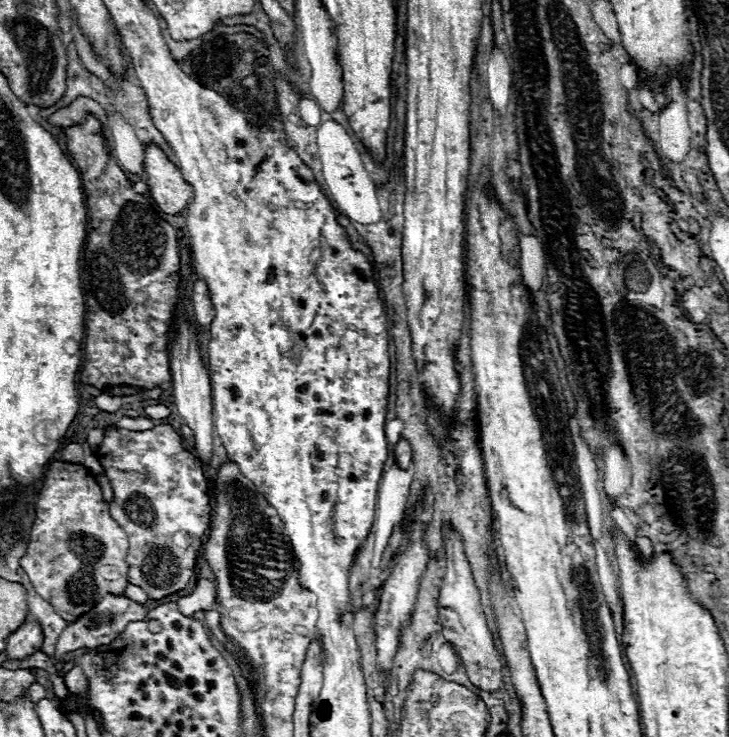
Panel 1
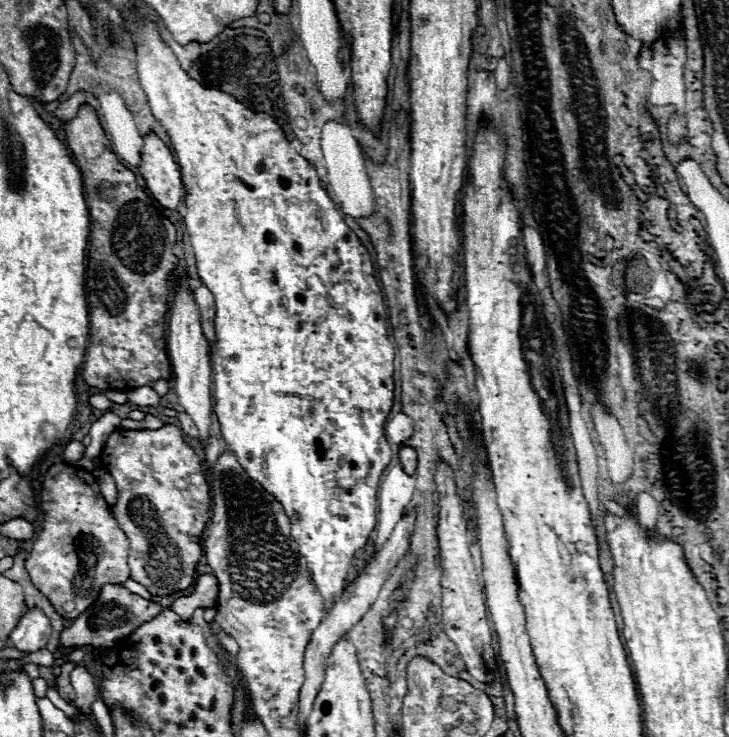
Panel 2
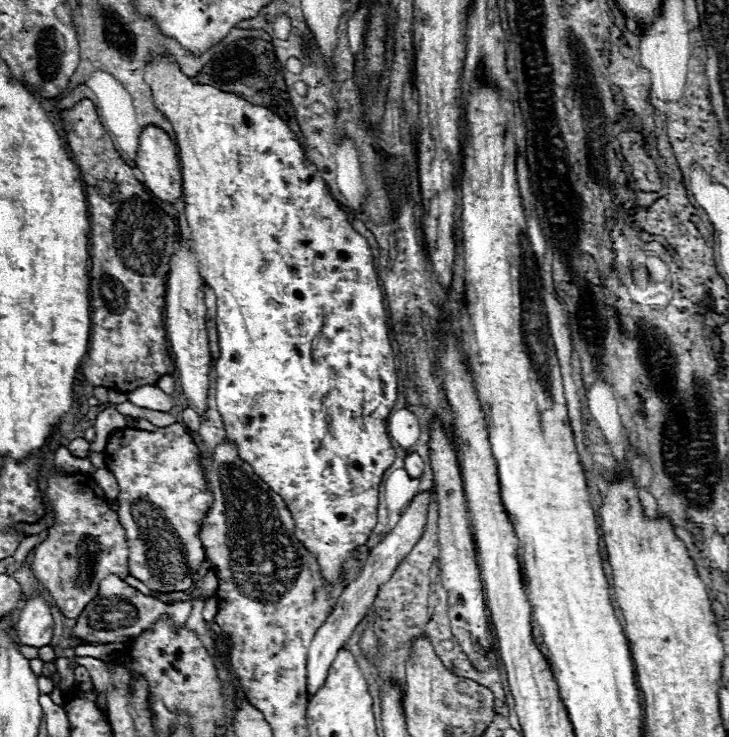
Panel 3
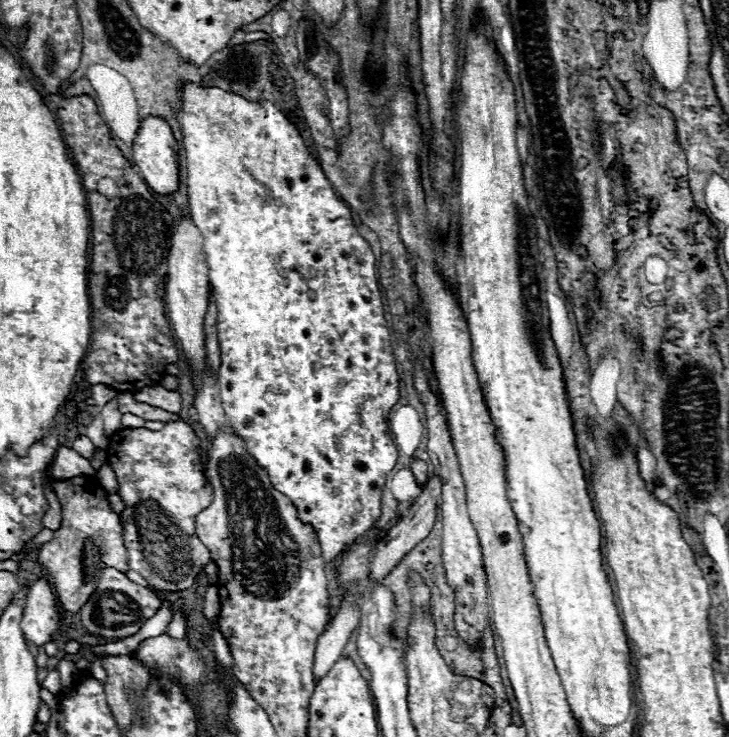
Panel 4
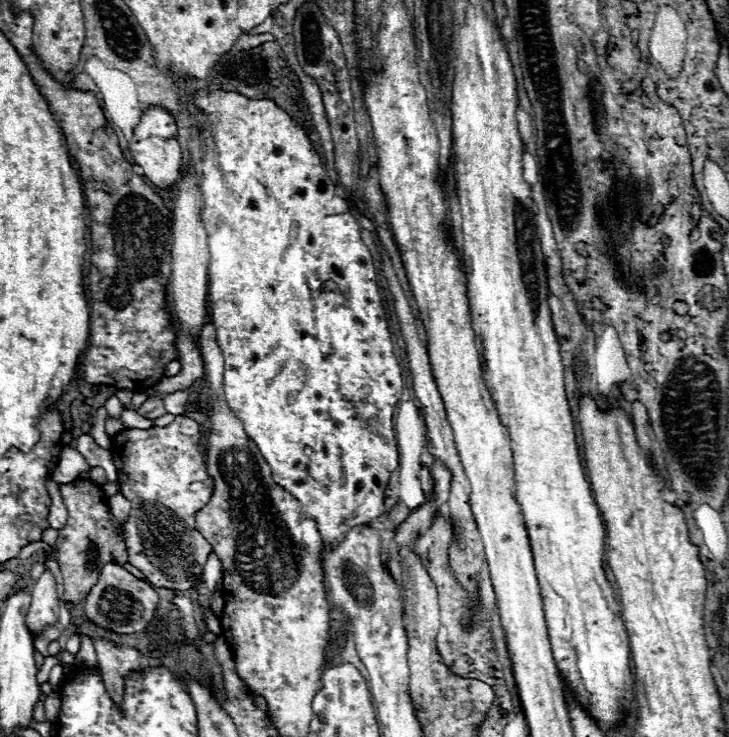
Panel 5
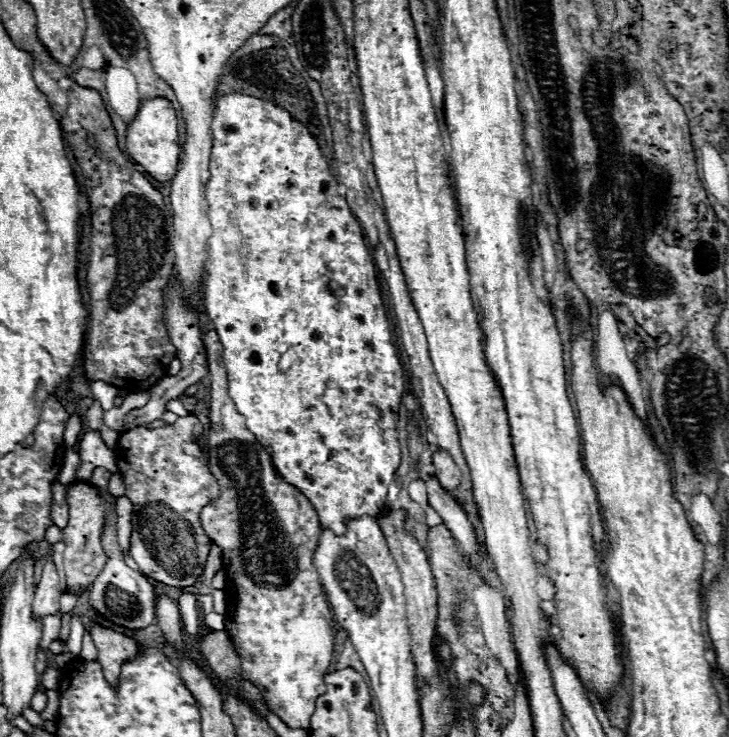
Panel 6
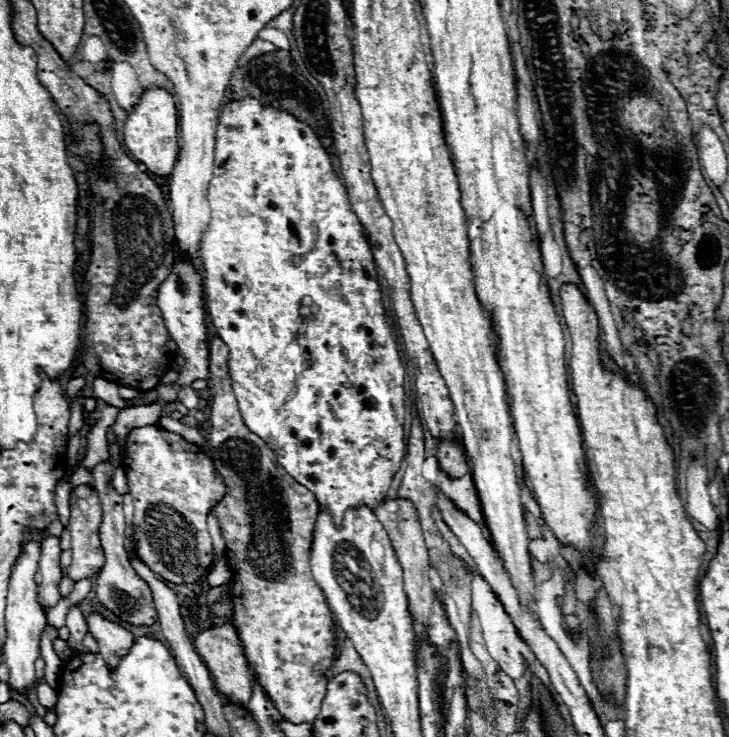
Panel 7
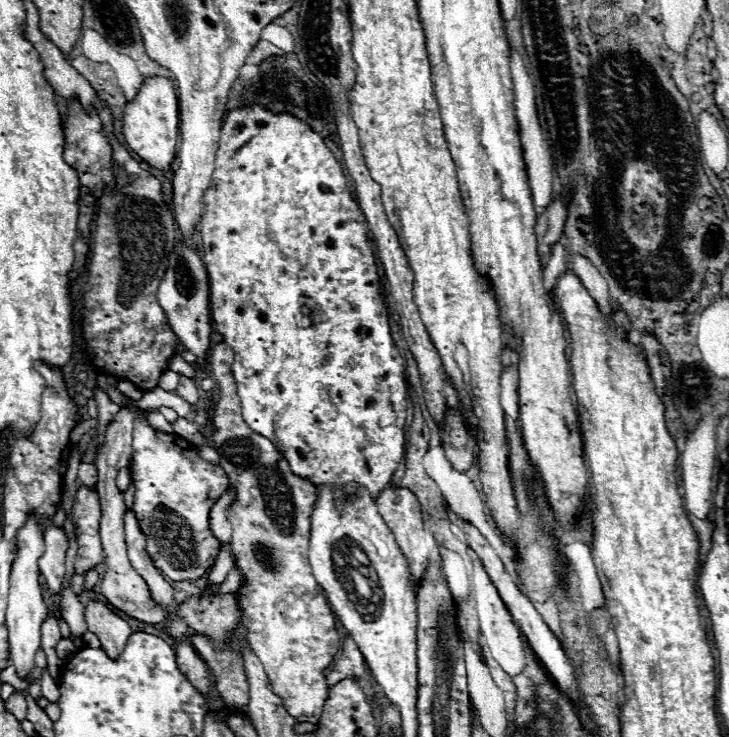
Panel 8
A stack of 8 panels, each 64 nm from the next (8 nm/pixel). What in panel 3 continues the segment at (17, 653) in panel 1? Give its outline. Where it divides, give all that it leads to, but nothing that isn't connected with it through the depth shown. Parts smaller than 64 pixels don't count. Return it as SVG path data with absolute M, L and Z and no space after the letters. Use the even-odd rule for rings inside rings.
M34 594L22 608L18 622L14 626L16 640L22 646L42 648L48 646L52 640L52 614L48 610L46 598L40 594Z

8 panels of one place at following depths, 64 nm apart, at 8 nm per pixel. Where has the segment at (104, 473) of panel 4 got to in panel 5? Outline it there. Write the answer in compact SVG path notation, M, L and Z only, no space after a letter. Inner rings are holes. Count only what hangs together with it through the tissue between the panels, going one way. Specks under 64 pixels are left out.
M82 434L76 438L76 444L74 448L84 456L84 460L88 462L88 466L100 466L104 468L106 472L106 480L108 482L116 482L118 480L118 472L116 472L116 466L112 462L112 454L110 450L104 450L100 448L88 434Z

